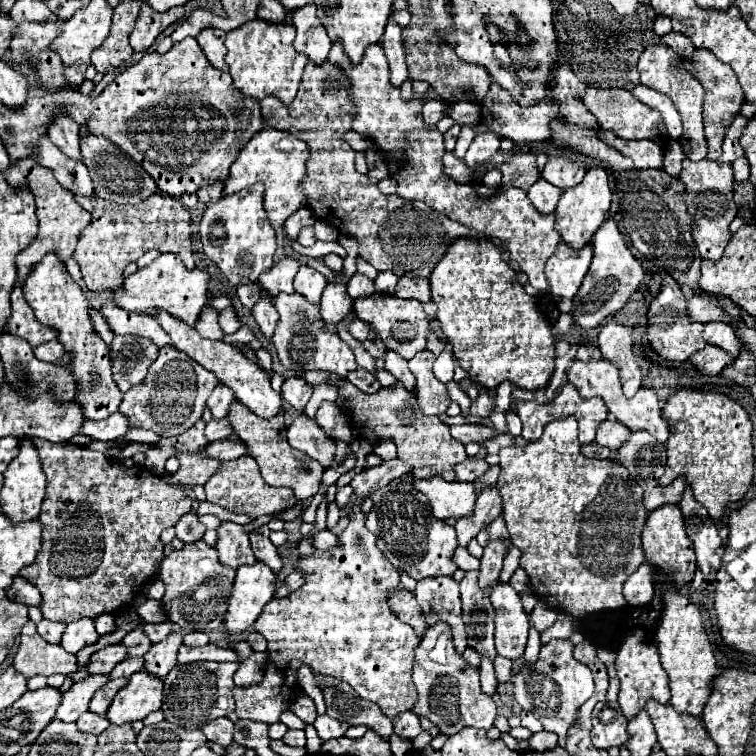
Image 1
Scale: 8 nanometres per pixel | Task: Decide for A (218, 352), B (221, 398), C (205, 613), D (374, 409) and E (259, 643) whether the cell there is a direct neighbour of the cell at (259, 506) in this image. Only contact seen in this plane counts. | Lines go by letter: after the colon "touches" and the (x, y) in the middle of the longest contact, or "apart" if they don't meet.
A: apart
B: apart
C: apart
D: apart
E: apart

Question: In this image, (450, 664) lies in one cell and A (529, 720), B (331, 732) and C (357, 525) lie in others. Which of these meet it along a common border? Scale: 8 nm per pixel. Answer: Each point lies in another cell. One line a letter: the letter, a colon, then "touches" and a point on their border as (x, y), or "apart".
A: apart
B: apart
C: touches (412, 674)

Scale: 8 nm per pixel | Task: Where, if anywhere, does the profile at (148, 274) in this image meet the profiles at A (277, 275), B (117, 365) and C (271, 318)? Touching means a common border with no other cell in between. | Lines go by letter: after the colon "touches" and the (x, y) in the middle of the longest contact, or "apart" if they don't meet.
A: apart
B: apart
C: apart

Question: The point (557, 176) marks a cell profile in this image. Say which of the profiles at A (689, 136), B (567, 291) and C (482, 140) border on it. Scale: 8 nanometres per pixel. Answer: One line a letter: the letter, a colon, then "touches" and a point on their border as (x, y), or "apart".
A: apart
B: apart
C: apart

